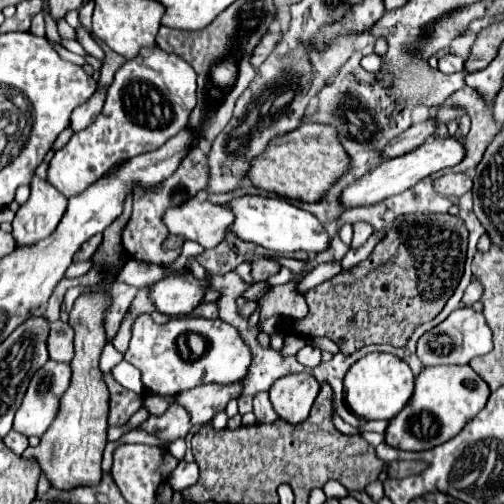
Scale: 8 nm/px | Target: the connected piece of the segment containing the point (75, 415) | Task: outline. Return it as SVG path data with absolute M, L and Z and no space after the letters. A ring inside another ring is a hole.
M84 294L76 300L70 312L70 326L74 328L76 356L72 360L72 382L60 398L60 412L48 432L40 438L36 448L24 450L22 458L36 460L50 486L56 490L72 490L76 486L98 486L102 472L102 452L106 448L108 430L108 388L102 380L98 360L106 344L104 312L110 306L108 294Z

